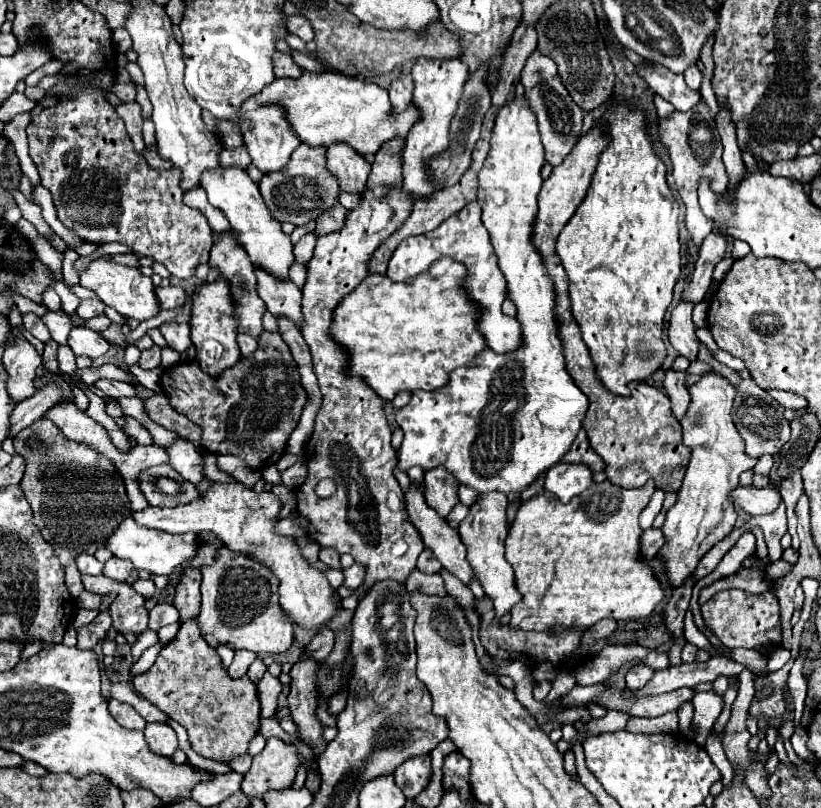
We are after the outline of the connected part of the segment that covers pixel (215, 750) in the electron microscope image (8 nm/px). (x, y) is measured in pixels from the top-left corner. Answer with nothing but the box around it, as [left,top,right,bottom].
[132,567,260,761]

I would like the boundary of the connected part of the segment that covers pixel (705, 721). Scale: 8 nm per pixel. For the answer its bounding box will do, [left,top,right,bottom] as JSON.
[692,691,724,745]

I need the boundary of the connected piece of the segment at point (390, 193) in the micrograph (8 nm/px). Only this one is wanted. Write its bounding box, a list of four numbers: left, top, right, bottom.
[298,187,422,597]

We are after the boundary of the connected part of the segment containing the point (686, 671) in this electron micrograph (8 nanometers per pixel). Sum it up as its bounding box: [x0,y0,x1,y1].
[626,657,746,697]

